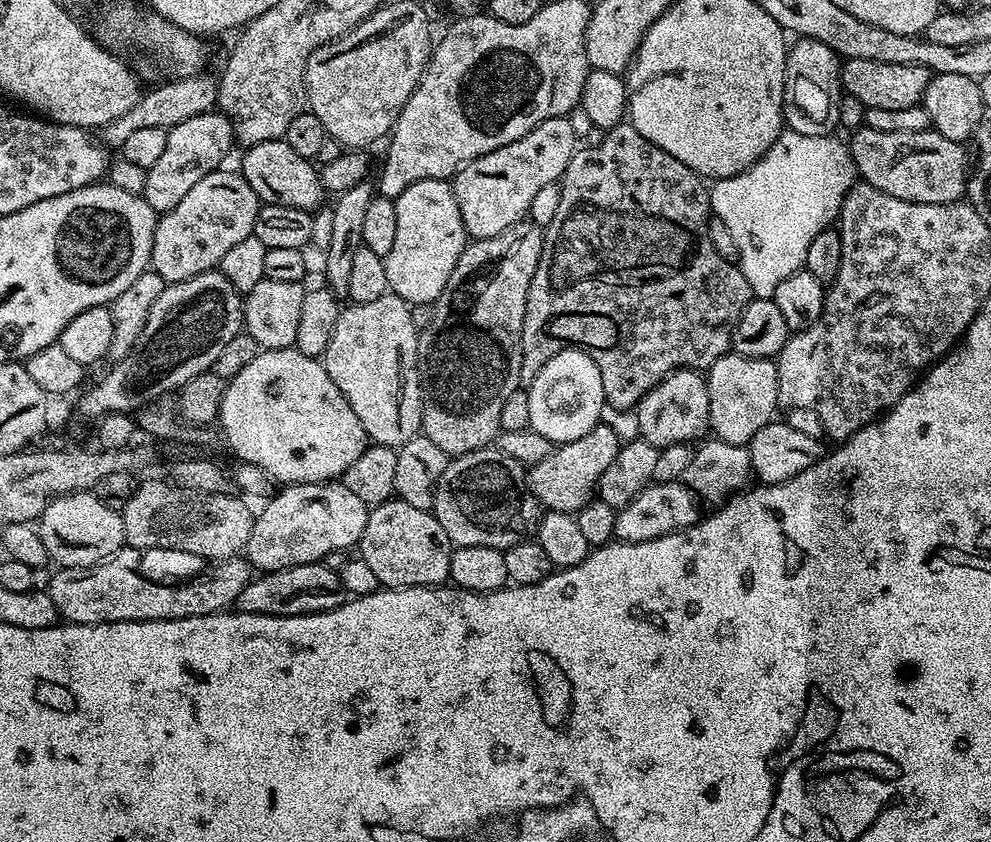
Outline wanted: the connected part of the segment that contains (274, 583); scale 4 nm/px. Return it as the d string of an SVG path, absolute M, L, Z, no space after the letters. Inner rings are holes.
M322 563L299 564L286 570L274 570L257 575L242 594L238 594L235 607L246 614L270 614L271 616L301 616L315 612L329 612L349 599L342 586L339 572L327 569Z

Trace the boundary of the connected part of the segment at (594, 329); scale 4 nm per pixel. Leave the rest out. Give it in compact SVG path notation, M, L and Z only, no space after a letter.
M625 122L607 129L597 144L589 148L577 147L576 153L570 158L570 166L566 166L558 185L560 199L558 210L553 221L543 229L544 249L538 262L538 270L534 270L534 278L530 282L530 294L526 294L526 318L522 322L522 366L520 367L521 385L527 386L534 382L538 370L567 348L580 348L598 366L602 374L602 390L604 399L616 408L635 409L638 401L677 368L707 370L714 362L730 352L732 346L732 331L742 314L742 310L752 301L750 282L741 274L739 267L733 261L722 258L718 250L714 250L714 242L710 242L708 222L710 219L710 192L705 181L697 176L694 170L687 168L678 158L666 154L654 142L642 138L631 122Z

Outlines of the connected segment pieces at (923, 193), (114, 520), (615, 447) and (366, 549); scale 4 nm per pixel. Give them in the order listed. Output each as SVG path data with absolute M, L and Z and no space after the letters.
M861 126L851 133L852 140L847 141L849 152L852 154L852 160L856 163L856 170L859 179L863 183L874 186L878 190L882 190L886 194L894 194L894 198L902 198L902 202L926 202L927 204L954 204L963 201L966 196L968 186L968 177L970 175L970 156L964 153L965 145L959 140L951 140L950 138L942 138L942 134L938 134L934 130L926 132L887 132L886 130L874 130L867 126Z
M95 491L71 492L65 496L55 496L42 510L38 521L38 531L42 538L42 546L46 546L49 561L55 562L60 568L85 568L94 566L103 560L109 560L112 555L125 547L124 543L124 517L113 505L101 500Z
M597 422L590 434L574 438L574 442L557 444L542 462L527 469L528 486L533 495L547 511L579 512L580 508L593 499L596 484L602 478L606 466L614 462L622 443L622 437L604 422Z
M393 498L375 505L368 513L366 530L358 545L358 556L374 570L385 588L434 588L450 577L450 558L454 545L442 530L442 522L427 508Z

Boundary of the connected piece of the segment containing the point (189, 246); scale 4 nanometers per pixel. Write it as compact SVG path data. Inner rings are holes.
M217 170L206 174L180 199L174 210L156 221L152 243L151 271L158 273L165 285L177 284L194 274L213 271L238 242L252 235L260 199L250 190L250 182L239 171Z

